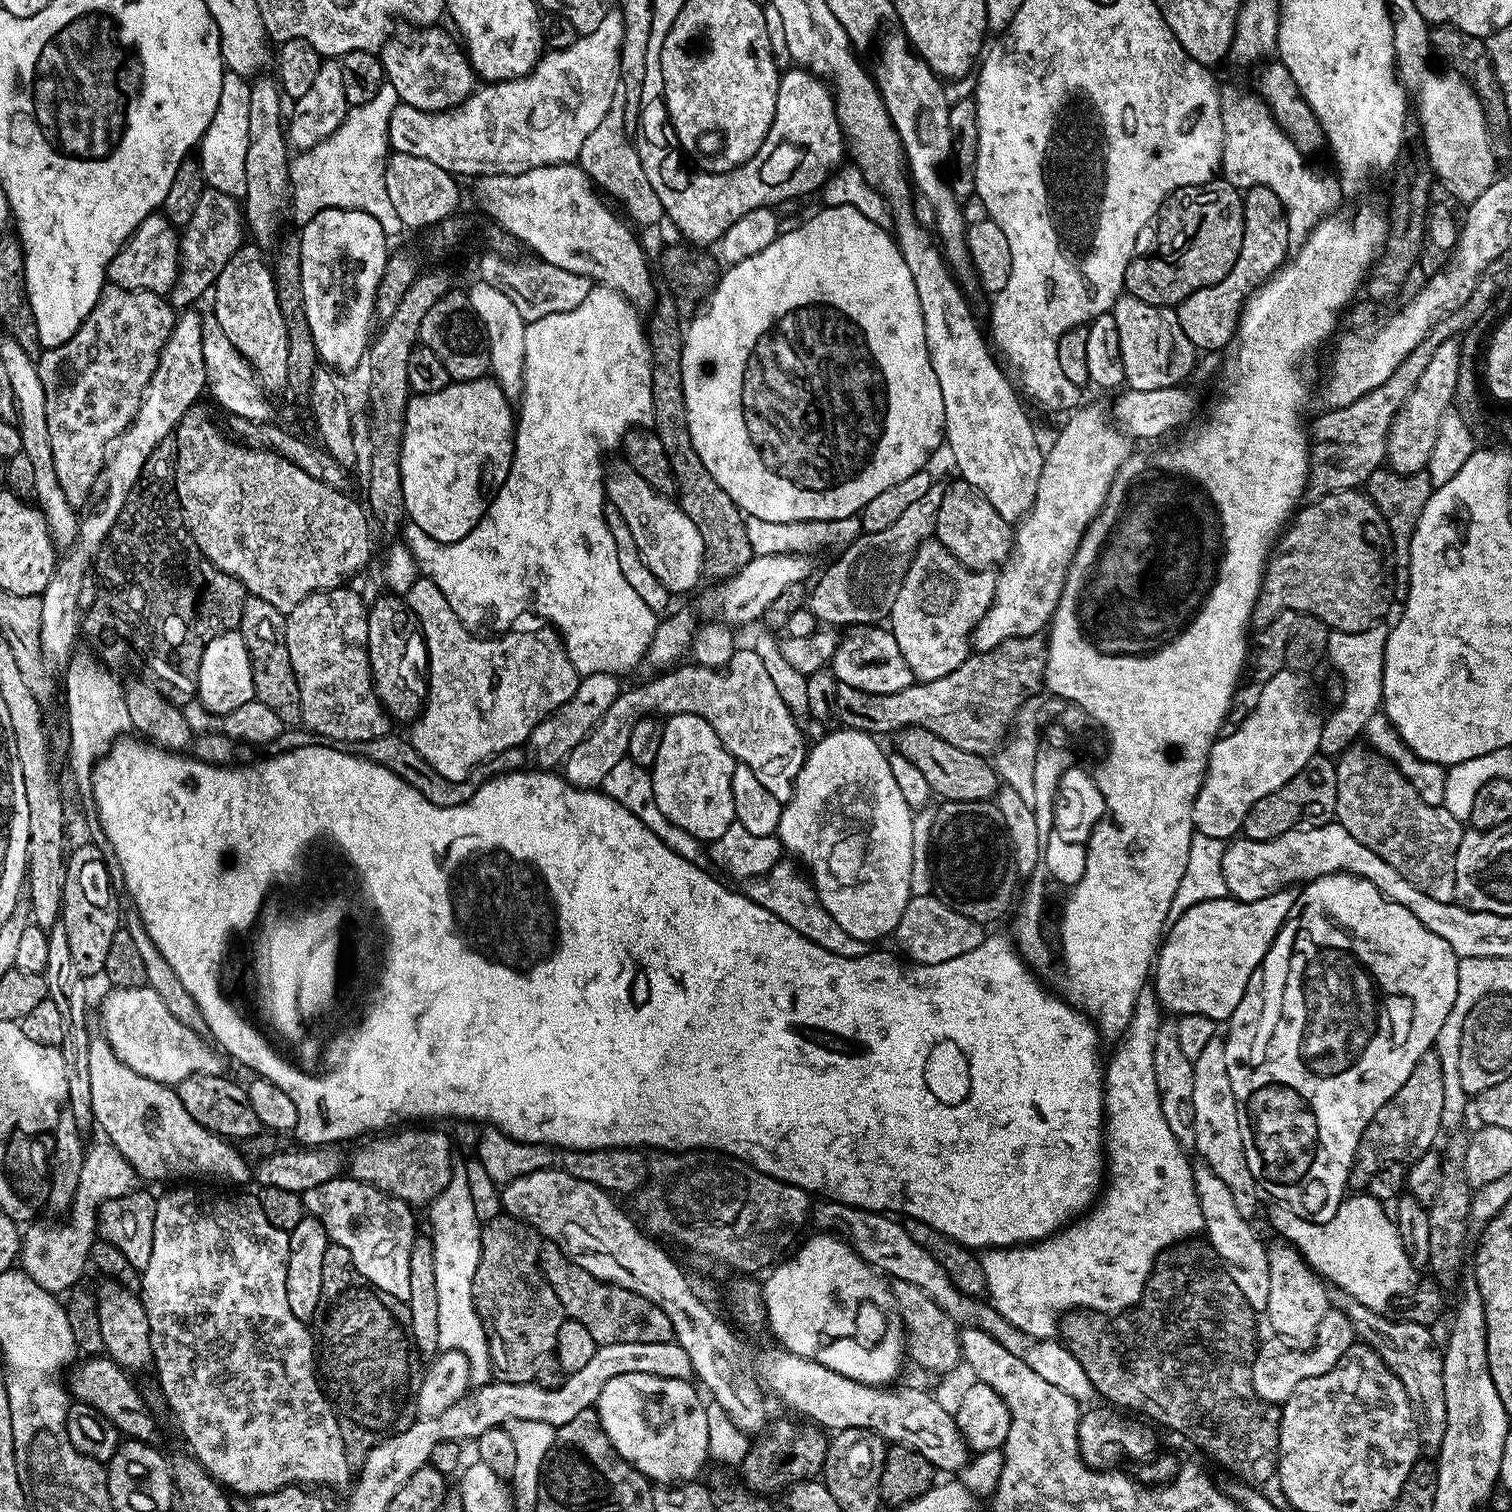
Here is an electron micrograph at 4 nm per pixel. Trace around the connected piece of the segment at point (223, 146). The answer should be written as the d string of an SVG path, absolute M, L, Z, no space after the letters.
M225 71L222 94L218 94L218 110L214 110L214 118L210 118L210 126L206 126L198 145L198 159L205 185L237 198L246 194L246 146L250 142L251 89L252 85L245 77Z

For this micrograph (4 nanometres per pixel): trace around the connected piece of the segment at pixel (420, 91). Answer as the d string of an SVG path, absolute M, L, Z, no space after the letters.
M424 26L413 32L408 41L392 38L382 49L385 77L390 78L399 99L427 112L446 112L464 103L474 91L474 73L453 33L443 32L440 26Z

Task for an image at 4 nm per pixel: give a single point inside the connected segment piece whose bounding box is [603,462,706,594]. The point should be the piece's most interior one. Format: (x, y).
(667, 541)

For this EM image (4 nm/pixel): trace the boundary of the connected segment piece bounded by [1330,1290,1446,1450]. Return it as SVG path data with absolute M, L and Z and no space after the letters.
M1339 1290L1331 1293L1330 1300L1350 1318L1353 1333L1359 1339L1361 1336L1364 1339L1361 1341L1377 1352L1384 1365L1396 1375L1398 1382L1402 1382L1419 1427L1421 1445L1425 1449L1439 1449L1446 1432L1446 1396L1443 1351L1438 1344L1436 1346L1433 1329L1413 1320L1387 1320L1376 1313L1379 1311L1375 1307L1360 1304L1350 1294Z

